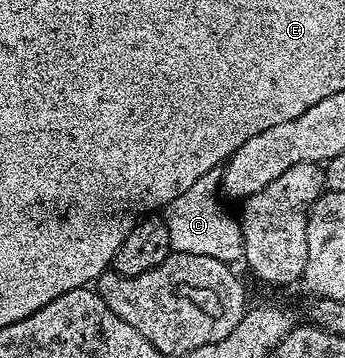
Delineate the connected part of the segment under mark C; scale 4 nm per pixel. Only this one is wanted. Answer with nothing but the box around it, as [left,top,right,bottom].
[163,171,245,265]

